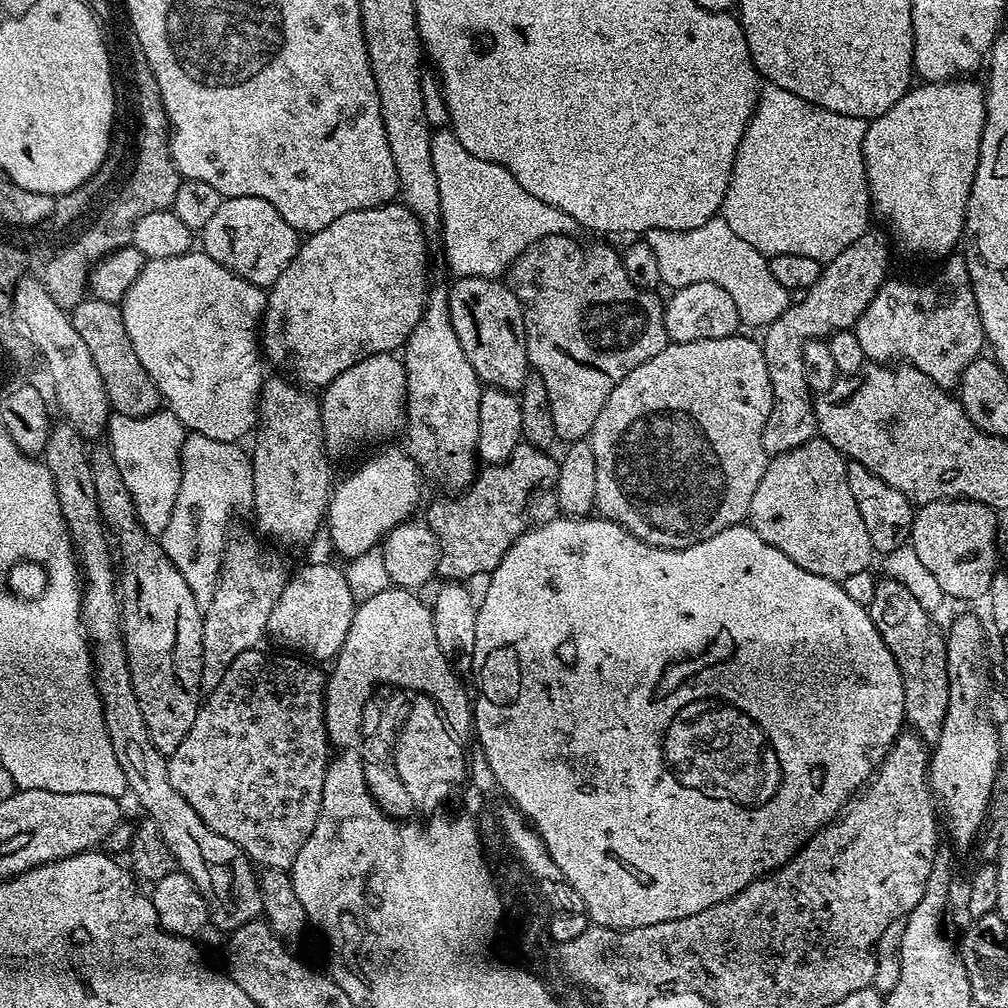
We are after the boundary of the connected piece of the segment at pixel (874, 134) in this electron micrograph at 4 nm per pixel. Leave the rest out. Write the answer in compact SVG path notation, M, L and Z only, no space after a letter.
M927 82L917 83L915 86L908 89L908 93L899 100L894 106L890 106L890 110L886 110L886 114L881 116L876 116L872 120L868 121L868 129L864 135L864 141L862 142L862 154L864 155L864 165L866 166L866 178L868 179L868 199L870 201L870 208L873 213L876 212L885 220L886 223L892 227L891 235L894 237L896 235L896 240L905 248L908 252L921 252L924 256L936 256L939 252L951 253L952 247L959 245L961 243L962 237L964 235L964 219L966 218L966 210L968 209L968 199L970 198L970 190L974 186L974 174L978 170L978 154L980 153L980 143L982 142L982 130L984 129L984 123L986 122L986 106L984 105L986 99L986 88L983 83L980 84L964 84L968 82L949 82L947 84L930 84Z

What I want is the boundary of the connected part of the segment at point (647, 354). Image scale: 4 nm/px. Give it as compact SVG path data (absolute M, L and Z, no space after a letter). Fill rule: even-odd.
M575 235L542 238L531 244L508 267L506 273L506 283L512 295L518 297L524 306L524 333L526 334L528 363L531 371L540 376L542 382L546 382L546 394L550 394L550 414L554 414L554 430L557 437L561 441L564 440L564 442L585 439L591 433L594 422L598 422L598 414L602 414L602 406L606 406L614 386L618 386L618 382L622 382L622 378L626 378L626 374L630 374L630 370L634 370L642 362L654 358L654 354L658 354L658 350L662 350L670 343L664 325L664 304L662 300L656 297L657 293L655 291L634 286L634 282L630 282L630 278L626 278L621 253L619 251L615 252L608 244L583 244L582 241L576 239Z

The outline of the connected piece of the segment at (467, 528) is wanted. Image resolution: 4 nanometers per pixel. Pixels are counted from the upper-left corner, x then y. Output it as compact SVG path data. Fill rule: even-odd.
M520 443L518 447L514 450L514 454L510 459L504 464L489 464L487 466L481 467L476 473L475 480L468 485L467 488L463 489L462 494L452 494L449 500L436 500L428 508L428 518L426 518L426 525L433 532L434 538L437 540L437 550L439 556L437 558L436 571L440 576L444 575L443 579L448 582L468 582L471 576L480 576L483 577L485 574L491 574L494 569L498 566L498 562L502 562L502 558L506 554L506 550L510 550L510 546L514 541L517 540L523 532L529 527L527 520L527 507L529 505L530 498L524 498L528 494L528 490L542 482L542 480L556 480L558 478L558 470L560 469L557 457L551 451L545 450L543 448L535 448L532 444Z

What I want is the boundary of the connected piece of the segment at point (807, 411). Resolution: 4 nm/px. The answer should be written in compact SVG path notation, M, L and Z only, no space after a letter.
M875 230L863 232L857 240L850 242L850 246L846 246L846 250L842 250L842 254L838 254L838 258L821 267L818 282L797 299L801 299L797 304L796 301L789 303L781 316L763 329L762 347L766 370L770 374L772 409L762 430L762 446L769 457L794 450L817 435L814 396L808 391L802 374L802 346L811 340L823 340L834 332L855 329L858 318L862 318L866 306L870 306L874 294L878 294L889 275L889 237L885 236Z

